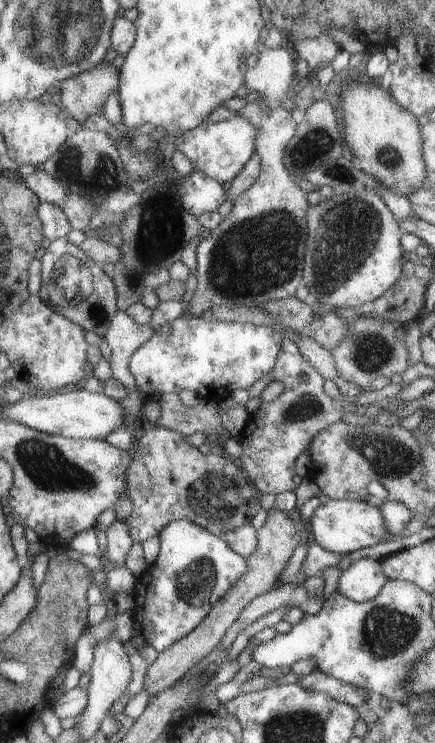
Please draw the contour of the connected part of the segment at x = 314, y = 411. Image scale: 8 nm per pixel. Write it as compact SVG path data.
M284 338L283 344L281 344L281 352L279 352L275 364L276 366L271 370L271 374L275 380L283 382L283 394L279 398L271 400L271 402L262 402L258 409L251 414L245 430L235 437L238 438L242 448L238 463L243 468L243 472L247 474L247 480L251 482L251 486L255 490L259 490L261 495L267 492L280 495L287 491L294 491L296 487L293 478L297 475L295 474L297 458L301 454L307 453L318 432L325 430L327 426L331 426L333 423L341 421L345 414L355 412L356 409L355 404L351 404L349 400L345 400L345 398L335 400L325 392L326 378L313 364L309 364L307 356L303 356L297 342Z

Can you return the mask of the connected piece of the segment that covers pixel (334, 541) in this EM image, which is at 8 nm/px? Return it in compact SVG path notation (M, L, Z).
M330 498L328 502L320 504L314 510L309 522L316 543L329 552L343 554L343 556L361 548L387 542L387 538L391 535L387 532L387 524L385 524L381 507L367 501Z

